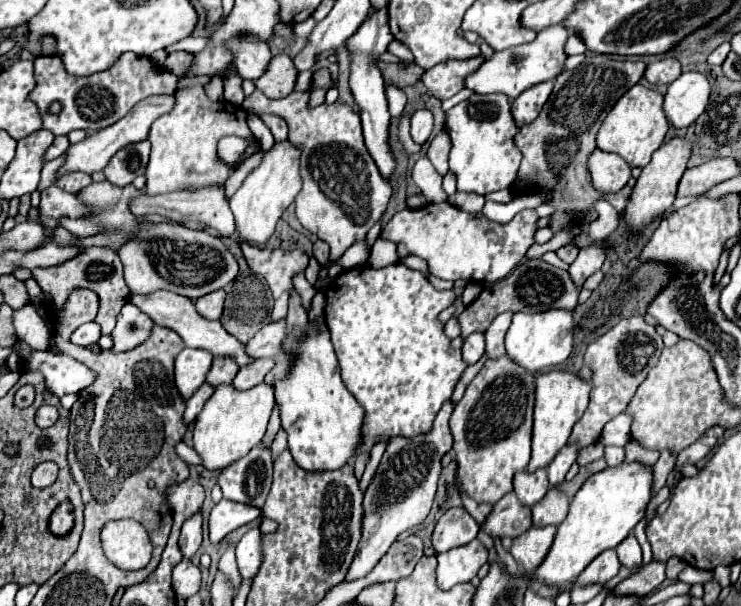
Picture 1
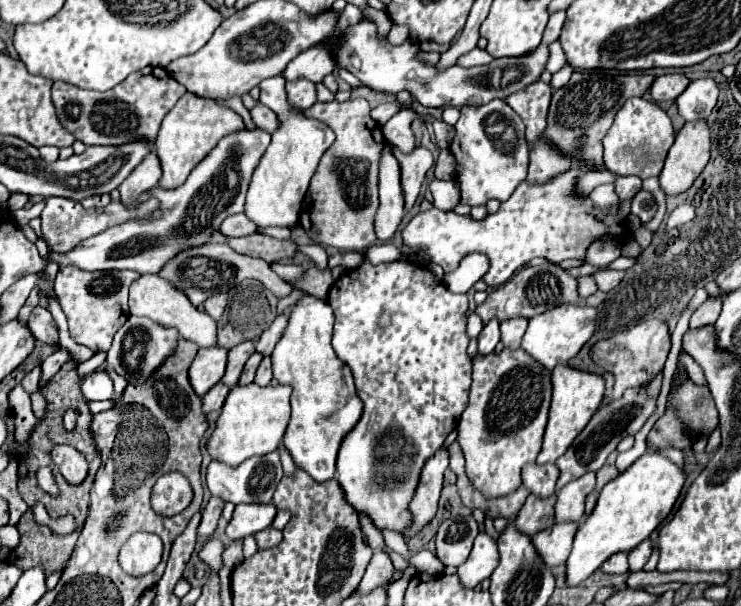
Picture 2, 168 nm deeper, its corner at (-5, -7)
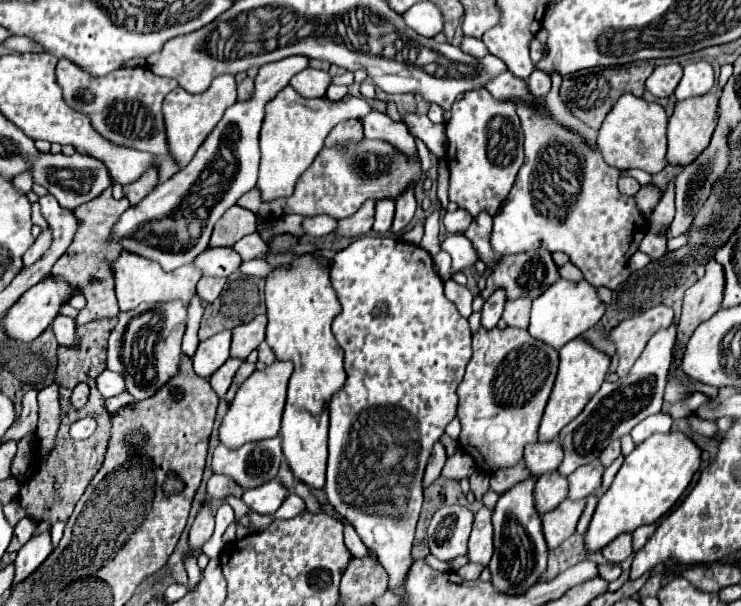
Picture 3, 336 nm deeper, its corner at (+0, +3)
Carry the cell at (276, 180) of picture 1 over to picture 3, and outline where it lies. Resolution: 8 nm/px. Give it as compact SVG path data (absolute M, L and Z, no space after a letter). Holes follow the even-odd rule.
M291 86L283 88L281 94L267 104L267 114L261 128L261 166L257 188L261 190L263 200L269 202L273 198L293 194L297 178L311 166L331 128L343 120L363 120L367 112L371 112L371 106L363 98L347 98L337 102L329 102L327 98L307 100Z

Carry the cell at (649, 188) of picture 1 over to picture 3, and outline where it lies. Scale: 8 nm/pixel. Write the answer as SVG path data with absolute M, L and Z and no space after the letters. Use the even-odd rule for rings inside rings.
M711 90L705 96L687 98L675 104L673 116L669 118L669 126L667 126L667 142L669 142L667 160L671 166L687 166L709 146L711 134L717 126L717 110L719 110L719 98L715 90Z

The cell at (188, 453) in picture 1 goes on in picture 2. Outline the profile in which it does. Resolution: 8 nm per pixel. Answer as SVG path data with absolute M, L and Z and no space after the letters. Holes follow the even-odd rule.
M270 452L266 456L254 456L244 460L238 468L230 468L222 462L212 460L206 468L206 484L212 496L218 496L224 502L232 504L266 504L272 500L272 494L278 486L278 480L282 480L282 464L278 452Z

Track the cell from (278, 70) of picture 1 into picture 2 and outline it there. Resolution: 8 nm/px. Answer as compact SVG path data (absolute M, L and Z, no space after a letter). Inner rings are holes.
M294 80L294 82L286 82L286 94L288 94L288 102L294 108L310 108L316 102L316 88L314 82L308 80Z

